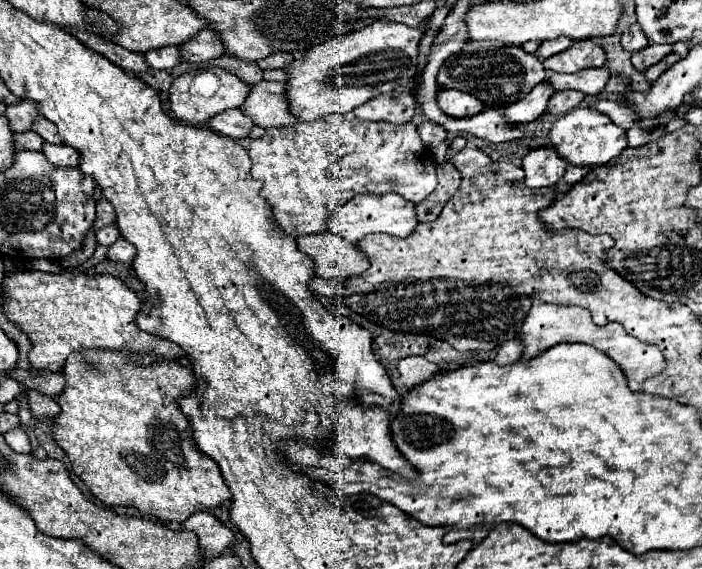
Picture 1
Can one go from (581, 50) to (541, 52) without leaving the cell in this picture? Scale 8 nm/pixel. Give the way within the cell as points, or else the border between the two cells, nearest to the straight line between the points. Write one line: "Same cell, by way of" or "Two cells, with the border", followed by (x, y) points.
Two cells, with the border (543, 62), (546, 59), (548, 59), (548, 57), (554, 56), (556, 53), (561, 53), (562, 51), (569, 49), (572, 46), (573, 41)

